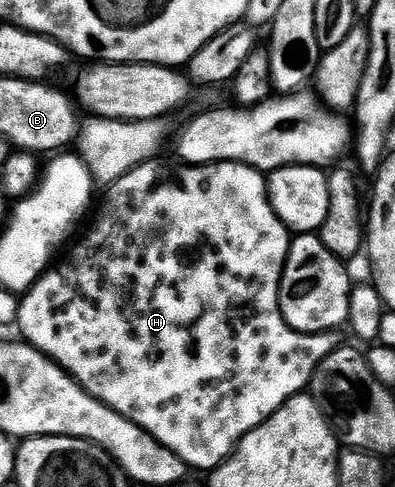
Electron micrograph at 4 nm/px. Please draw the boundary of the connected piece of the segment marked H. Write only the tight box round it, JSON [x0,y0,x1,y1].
[18,162,338,470]

